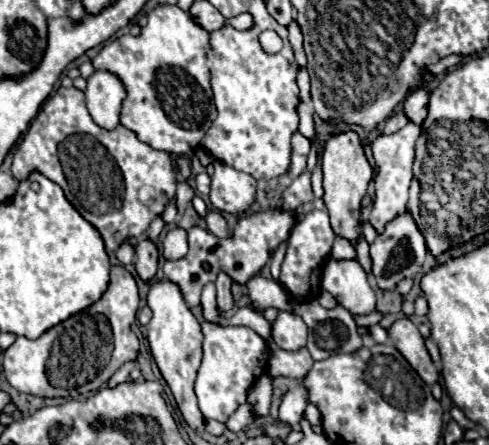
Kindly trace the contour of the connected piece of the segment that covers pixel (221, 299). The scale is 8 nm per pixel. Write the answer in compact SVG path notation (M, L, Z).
M220 274L220 278L216 280L216 300L218 300L218 308L220 312L228 312L234 306L234 298L232 298L232 280L226 274Z

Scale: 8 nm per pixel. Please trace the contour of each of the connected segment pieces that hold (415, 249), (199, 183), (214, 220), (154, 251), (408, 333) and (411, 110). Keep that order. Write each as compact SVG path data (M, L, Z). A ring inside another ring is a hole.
M404 212L386 224L386 230L378 234L376 240L372 242L370 256L372 256L372 272L376 276L376 284L384 290L394 290L396 282L408 276L412 278L422 268L422 262L426 258L426 240L418 230L410 212Z
M200 172L200 174L196 176L196 192L198 192L202 198L206 198L206 196L210 194L210 176L208 176L206 172Z
M208 210L208 214L204 216L204 220L206 220L206 226L208 226L208 230L212 234L216 234L218 238L228 236L228 224L226 224L224 216L218 210Z
M144 238L136 244L136 260L134 260L134 266L136 266L136 272L142 280L152 280L156 270L158 270L158 244L150 238Z
M400 318L388 328L388 338L396 346L396 350L410 362L410 366L418 372L418 376L426 384L434 384L440 380L430 354L424 346L424 338L420 336L416 324L410 318Z
M424 86L414 88L404 102L404 112L408 114L408 120L422 124L428 114L428 102L430 102L430 94L424 90Z

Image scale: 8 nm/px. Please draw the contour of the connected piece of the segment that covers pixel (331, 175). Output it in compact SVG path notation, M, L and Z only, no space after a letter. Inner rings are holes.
M354 130L342 134L330 134L324 142L322 152L322 172L324 172L324 204L330 214L330 224L338 236L354 242L360 236L360 202L366 196L368 184L372 180L372 166L366 160L362 140Z

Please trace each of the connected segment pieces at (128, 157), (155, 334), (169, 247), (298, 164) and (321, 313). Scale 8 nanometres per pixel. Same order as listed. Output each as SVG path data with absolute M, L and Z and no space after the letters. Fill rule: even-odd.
M74 86L58 88L44 102L16 148L14 178L24 180L34 170L64 190L68 202L98 228L106 250L116 250L128 236L144 236L150 222L164 212L168 200L176 194L172 156L140 142L124 126L104 130L94 124L86 110L84 94ZM76 134L78 138L68 138Z
M162 278L162 280L156 280L150 284L148 306L152 310L152 320L148 322L148 344L150 344L152 356L162 372L162 378L170 386L184 420L188 422L188 426L198 428L204 422L204 418L198 410L196 394L194 394L196 372L202 364L202 338L204 338L204 334L202 334L200 322L190 312L188 304L182 296L180 286L168 278Z
M174 226L172 230L166 232L164 242L162 242L162 254L166 260L176 260L182 258L188 252L188 240L186 240L186 230L180 226Z
M296 132L292 136L292 170L288 172L290 178L296 178L302 172L306 172L308 154L310 154L310 140L306 136L302 136L300 132Z
M310 300L298 304L294 312L300 314L308 326L306 348L314 360L324 360L336 352L352 352L362 346L356 322L344 306L338 304L336 308L326 310L316 300Z

